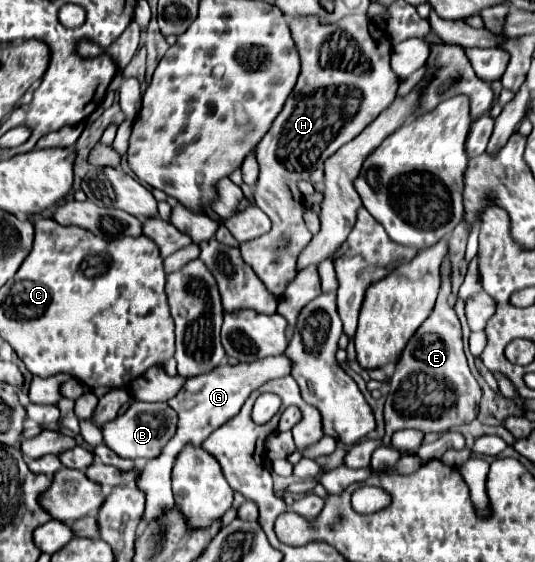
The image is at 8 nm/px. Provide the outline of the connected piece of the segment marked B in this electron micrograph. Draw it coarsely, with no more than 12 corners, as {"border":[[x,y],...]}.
{"border":[[131,401],[101,427],[119,457],[147,461],[177,429],[167,403]]}

